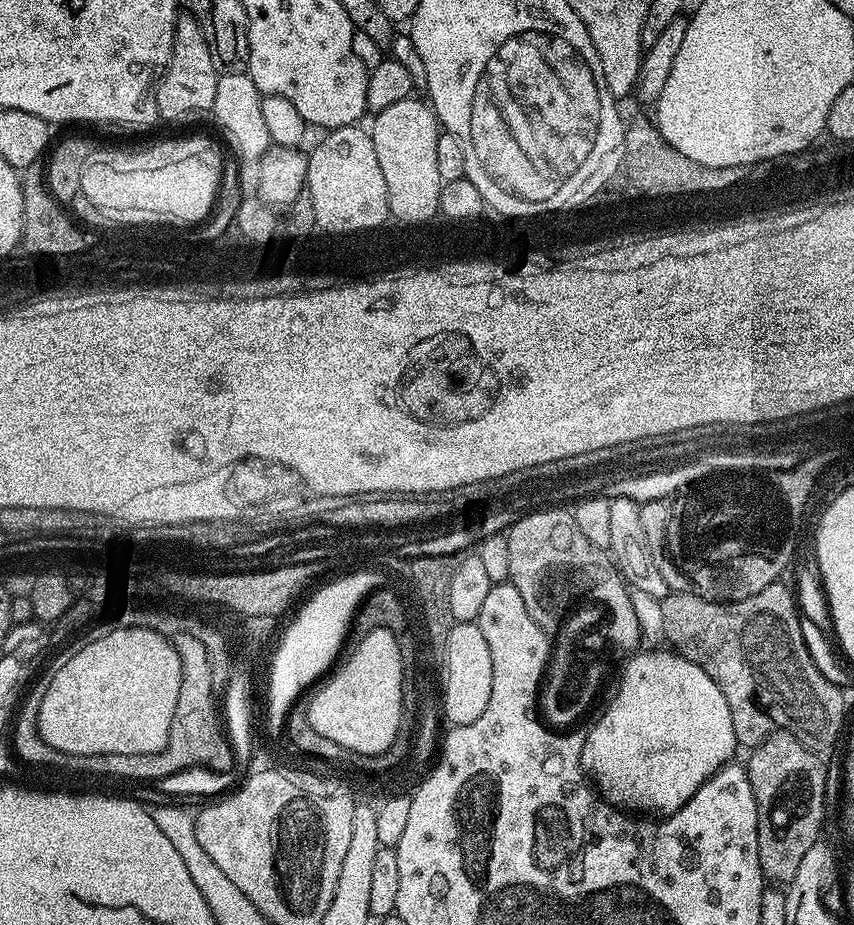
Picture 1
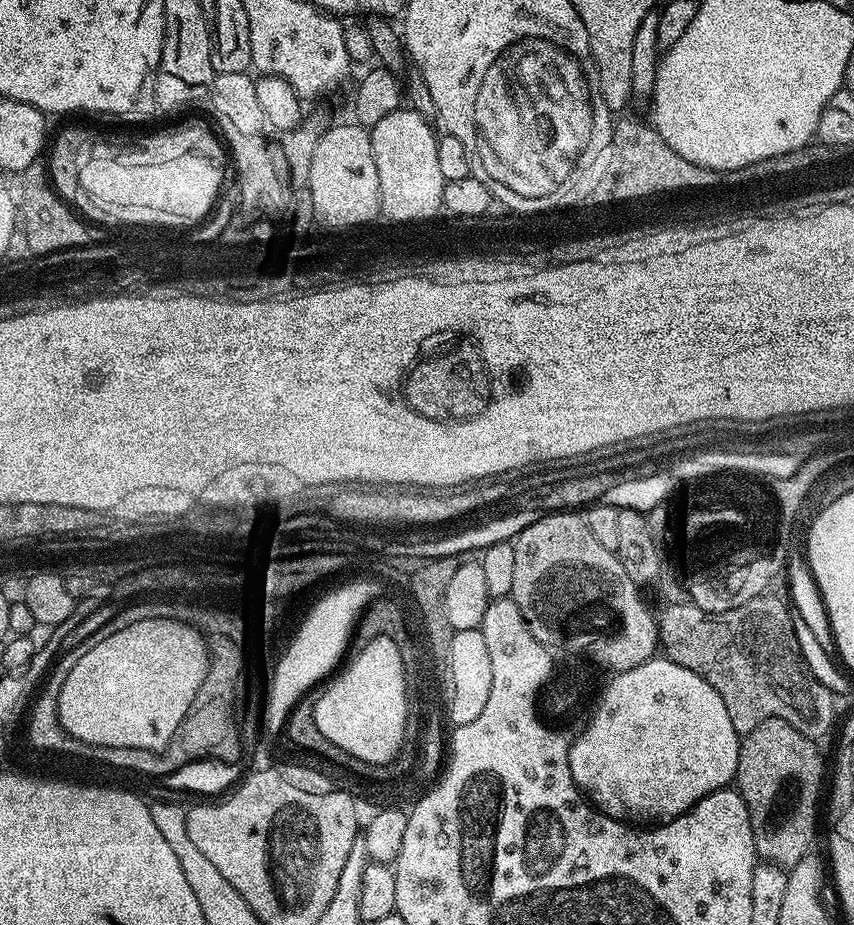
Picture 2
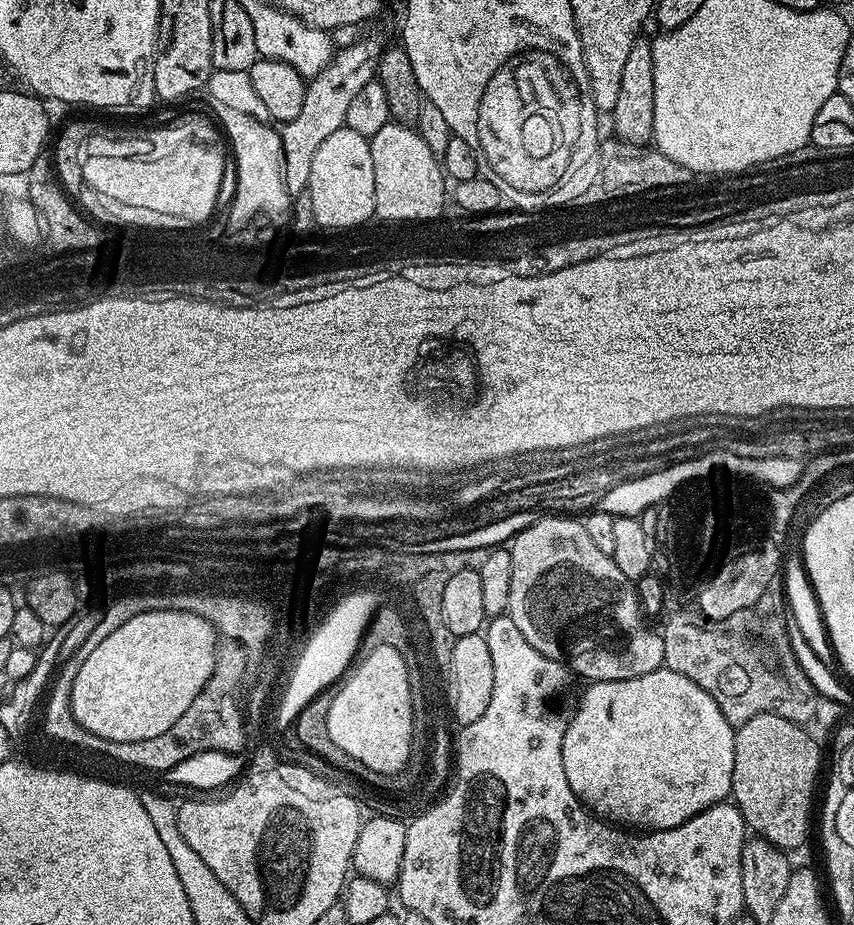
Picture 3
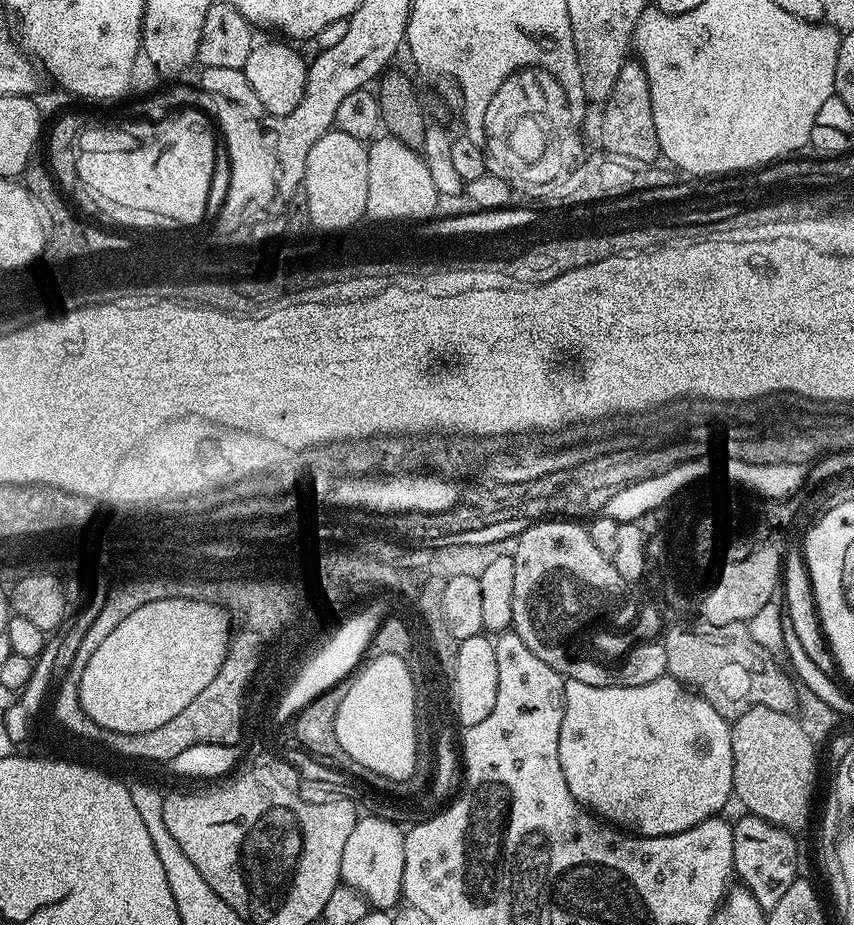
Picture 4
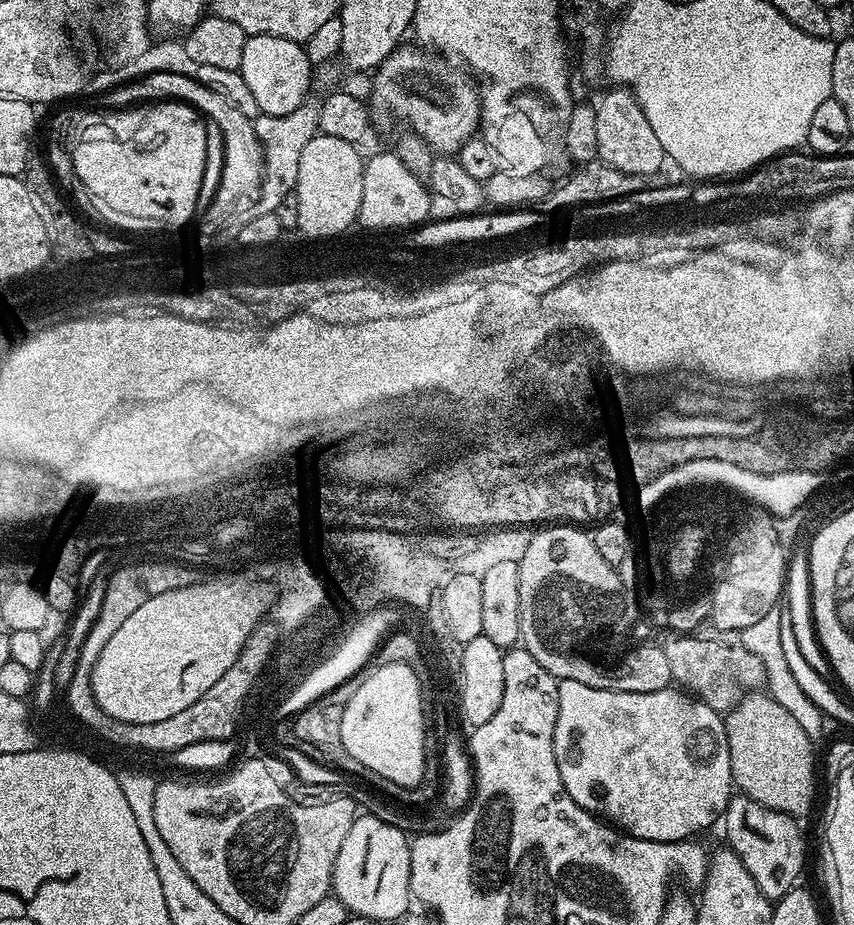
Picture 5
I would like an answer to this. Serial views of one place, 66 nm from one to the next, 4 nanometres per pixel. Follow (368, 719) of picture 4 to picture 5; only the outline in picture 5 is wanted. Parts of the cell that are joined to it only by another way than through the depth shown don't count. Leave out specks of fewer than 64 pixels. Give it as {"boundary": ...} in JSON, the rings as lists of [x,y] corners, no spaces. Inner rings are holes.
{"boundary":[[[399,662],[396,665],[382,666],[374,679],[366,676],[356,684],[354,698],[346,706],[346,714],[342,714],[342,746],[350,750],[353,758],[358,758],[366,770],[374,770],[374,774],[382,774],[382,778],[390,778],[390,782],[398,782],[403,788],[420,788],[424,780],[424,713],[419,678],[410,665]]]}

